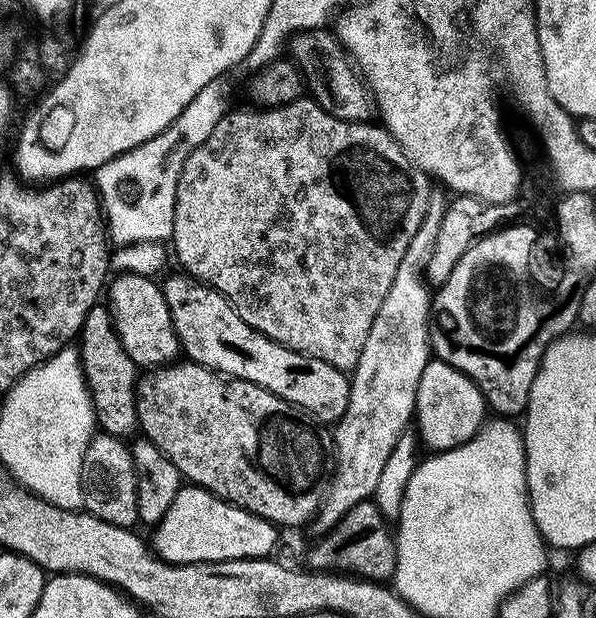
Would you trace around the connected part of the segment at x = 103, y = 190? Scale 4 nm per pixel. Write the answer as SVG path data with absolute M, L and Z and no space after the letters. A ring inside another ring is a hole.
M224 75L211 80L199 92L195 99L191 100L187 108L176 117L176 119L151 140L129 149L128 152L103 164L94 173L93 183L97 188L98 197L101 199L102 213L107 223L107 236L116 247L125 247L137 242L168 241L174 230L175 216L175 191L178 187L179 175L183 170L183 165L187 162L187 157L193 153L195 148L203 144L208 136L211 136L212 129L215 128L219 120L225 113L228 113L229 104L227 96L231 92L231 86Z

